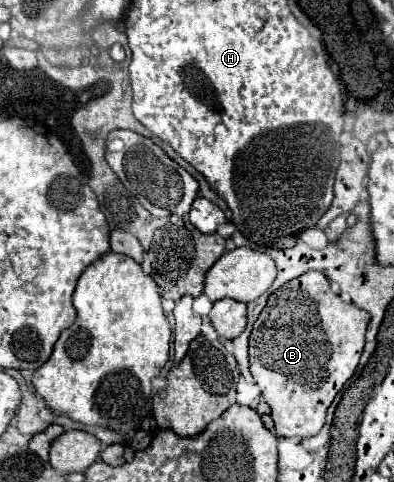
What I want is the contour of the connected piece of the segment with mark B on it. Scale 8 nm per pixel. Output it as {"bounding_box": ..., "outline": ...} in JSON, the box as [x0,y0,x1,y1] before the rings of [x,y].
{"bounding_box":[249,271,369,437],"outline":[[[307,271],[301,277],[273,291],[261,315],[253,323],[249,337],[249,369],[261,389],[265,403],[271,407],[275,431],[279,437],[313,437],[325,425],[325,413],[341,387],[353,377],[365,345],[369,313],[345,303],[331,291],[327,277],[321,271]]]}

